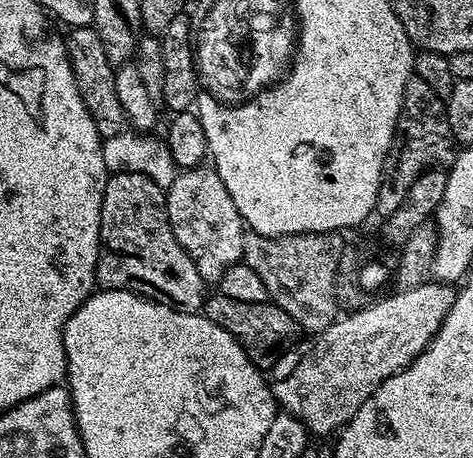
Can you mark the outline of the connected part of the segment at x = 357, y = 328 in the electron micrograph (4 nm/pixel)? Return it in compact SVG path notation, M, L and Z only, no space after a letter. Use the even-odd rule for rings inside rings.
M425 283L420 286L412 286L410 289L399 288L395 292L396 293L392 294L391 297L382 297L379 301L377 298L373 303L367 305L365 309L356 309L349 315L339 316L334 324L329 325L323 333L317 334L317 336L313 338L314 346L295 363L294 370L292 370L287 377L282 377L278 382L276 380L273 382L274 400L278 402L279 406L281 406L285 412L291 413L293 417L306 428L307 434L314 436L315 433L318 437L324 437L320 439L326 439L329 433L334 435L341 431L352 419L352 415L356 415L356 411L360 411L364 399L368 399L372 395L372 391L376 391L376 387L380 387L380 383L384 383L384 379L396 375L406 365L411 365L413 361L426 350L428 343L436 335L436 331L447 324L446 316L452 313L454 309L454 295L456 289L455 286L450 283Z

